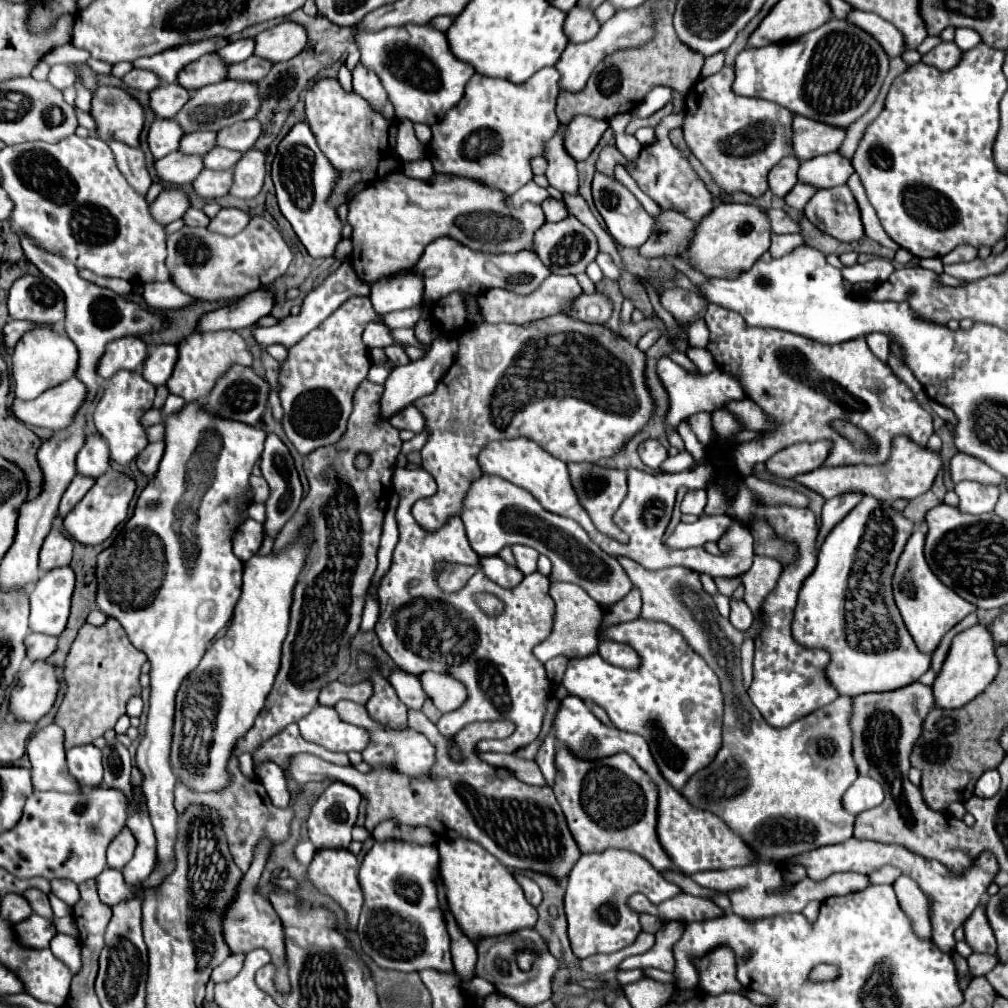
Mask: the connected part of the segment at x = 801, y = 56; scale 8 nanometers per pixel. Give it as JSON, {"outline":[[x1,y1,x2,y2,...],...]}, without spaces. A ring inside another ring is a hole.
{"outline":[[830,19,816,31,810,31,800,39,794,39,792,43,740,51,734,63,734,73,736,79,732,83,732,91,736,91,736,95,740,97,774,101,782,107,788,107,788,111,792,111,794,115,818,119,820,123,832,123,832,127,848,127,874,103,888,73,888,55,862,29,840,19]]}

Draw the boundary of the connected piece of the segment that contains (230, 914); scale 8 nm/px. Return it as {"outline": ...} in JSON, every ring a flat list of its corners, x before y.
{"outline":[[260,839,260,843,254,849,254,861,252,861,250,869,244,873,244,879,240,883,238,897,226,911,224,937,226,937,226,943,228,943,232,953,248,953,248,951,258,949,258,947,268,949,270,955,272,955,272,963,278,967,276,987,280,991,288,991,290,987,288,987,288,975,286,975,286,965,284,965,284,931,282,931,282,921,276,915,276,911,272,909,272,905,254,891,254,887,256,887,256,883,258,883,258,879,262,875,262,869,266,865,268,857,270,857,270,851,272,851,272,841]]}

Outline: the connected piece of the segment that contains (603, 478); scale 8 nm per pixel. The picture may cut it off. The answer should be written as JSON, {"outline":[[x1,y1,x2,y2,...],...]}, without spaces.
{"outline":[[568,463,568,471,580,503,604,533,604,523,612,519,628,493,626,471,604,469,596,463]]}

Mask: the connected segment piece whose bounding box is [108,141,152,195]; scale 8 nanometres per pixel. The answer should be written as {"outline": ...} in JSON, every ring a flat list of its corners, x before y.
{"outline":[[110,141,108,145,116,157,118,169,128,179,132,189,140,191,140,195,146,195,152,185,152,179,146,171,146,165,144,165,144,153,140,149,132,149,120,141]]}

